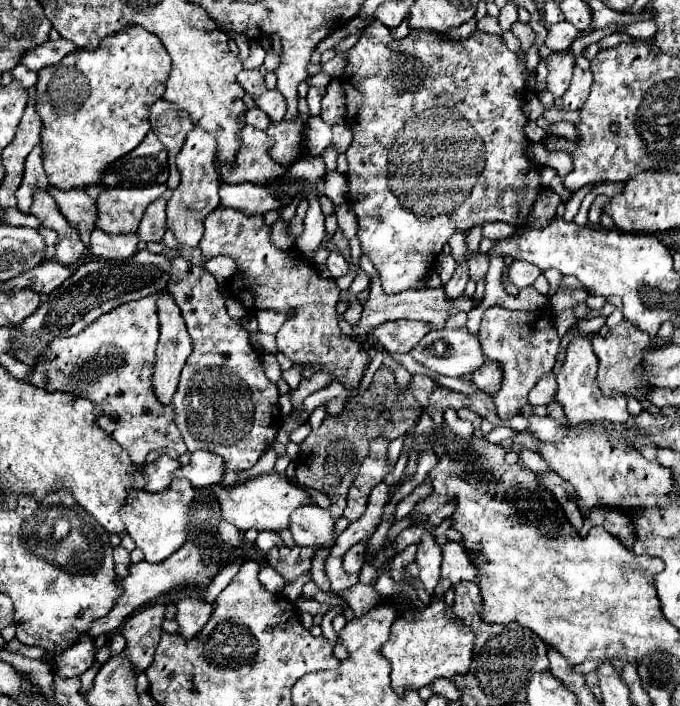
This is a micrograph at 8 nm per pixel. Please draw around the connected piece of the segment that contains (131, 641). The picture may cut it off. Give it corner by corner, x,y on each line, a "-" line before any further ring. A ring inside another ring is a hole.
167,603
149,605
131,615
123,625
123,635
127,639
127,657
139,671
143,671
153,661
153,647
161,637
165,607

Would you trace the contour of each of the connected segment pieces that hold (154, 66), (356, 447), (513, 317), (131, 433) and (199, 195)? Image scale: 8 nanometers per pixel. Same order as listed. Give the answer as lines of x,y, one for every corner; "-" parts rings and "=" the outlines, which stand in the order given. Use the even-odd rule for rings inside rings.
127,25
125,29
121,29
121,33
105,37
97,49
77,49
77,53
69,53
69,57
63,57
61,63
49,65
47,69
37,71
37,85
35,85
35,89
37,89
37,113
39,113
41,123
43,123
41,149
43,149
43,165
45,165
49,185
67,191
67,189
73,189
73,187
83,189
85,185
101,183
101,173
107,169
107,165
113,163
115,159
119,159
121,155
129,153
131,149
135,149
143,141
147,131
151,129
151,125
149,125
149,109
157,99
163,97
163,89
165,89
163,85
165,85
165,79
169,75
169,69
171,69
171,57
165,51
165,47
161,45
161,41
155,35
151,35
149,31
141,29
139,25
=
381,365
373,375
371,385
363,393
351,397
341,415
327,415
321,427
311,431
311,435
299,445
301,451
297,459
297,481
327,493
331,497
331,515
337,521
345,511
347,491
359,471
359,465
369,453
369,443
379,437
393,441
405,435
415,425
421,411
423,407
411,395
409,387
401,389
395,381
395,373
387,365
=
494,305
485,311
479,337
481,337
481,347
483,353
499,361
503,367
503,385
497,395
493,395
497,415
503,420
513,417
521,403
527,403
529,391
539,383
543,375
547,375
557,359
557,349
559,349
559,333
553,327
551,315
541,309
541,311
507,311
507,309
=
165,291
109,311
75,337
55,339
45,353
45,361
39,361
27,379
45,391
61,391
89,399
95,405
99,427
129,451
135,465
143,465
151,451
169,449
177,455
187,453
175,423
175,409
173,405
157,401
151,381
159,339
157,299
163,293
=
193,127
191,133
187,133
185,143
177,155
177,171
181,175
179,187
173,191
171,199
167,201
167,227
175,233
175,239
179,239
183,245
197,247
197,243
203,237
203,221
205,217
219,207
219,173
215,169
215,147
217,143
213,137
205,133
201,127

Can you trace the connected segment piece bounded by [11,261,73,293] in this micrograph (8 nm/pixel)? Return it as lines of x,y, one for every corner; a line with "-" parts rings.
43,261
41,265
37,265
37,269
31,269
29,273
15,277
11,283
13,287
29,287
35,293
51,293
67,277
71,277
71,273
73,271
69,267
59,265
57,261

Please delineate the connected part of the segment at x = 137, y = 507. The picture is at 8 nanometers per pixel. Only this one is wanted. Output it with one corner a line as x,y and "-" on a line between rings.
173,479
173,485
169,485
169,489
161,493
145,493
145,491
129,493
123,511
123,521
135,545
145,553
145,561
159,563
177,549
181,549
181,545
187,541
187,535
191,531
193,497
195,497
195,489
187,479

